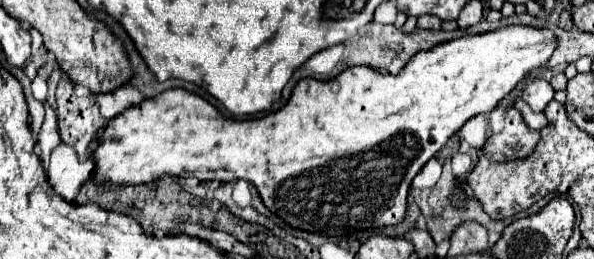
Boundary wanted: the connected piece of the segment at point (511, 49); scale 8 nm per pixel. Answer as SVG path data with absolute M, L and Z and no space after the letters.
M509 25L505 29L499 31L491 31L491 33L483 33L483 35L467 35L461 39L453 39L447 43L441 43L429 51L421 51L417 55L411 57L411 61L397 73L385 73L381 75L379 71L367 67L367 65L355 65L355 67L347 67L345 71L341 71L335 79L329 81L317 81L317 79L299 79L297 85L291 91L291 97L287 99L285 107L281 107L279 111L273 111L265 117L259 119L227 119L217 107L213 107L209 101L205 101L203 97L189 93L185 89L167 89L157 97L145 99L143 103L129 107L127 111L123 111L121 115L113 117L109 121L109 125L105 127L103 133L103 143L95 149L95 181L111 181L117 185L139 185L139 183L149 183L161 175L175 175L175 177L197 177L199 181L235 181L235 179L245 179L249 183L255 185L255 189L259 191L265 207L275 213L279 219L283 219L287 225L295 227L295 229L303 229L309 233L317 233L323 237L341 237L347 233L355 233L355 231L369 231L369 229L379 229L379 227L387 227L387 225L397 225L403 221L405 217L405 209L407 209L407 191L411 187L413 177L423 169L423 165L435 157L435 153L447 143L447 139L459 131L463 127L465 121L469 121L471 117L479 115L479 113L489 113L497 107L497 103L535 67L541 67L543 63L547 63L547 59L551 57L551 53L555 51L557 41L553 37L553 33L549 29L535 29L535 27L527 27L527 25Z

